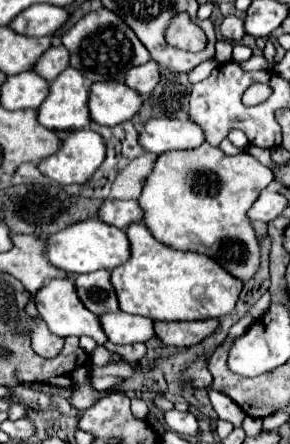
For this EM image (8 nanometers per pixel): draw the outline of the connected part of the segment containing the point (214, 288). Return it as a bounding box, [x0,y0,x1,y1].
[111,222,243,322]

